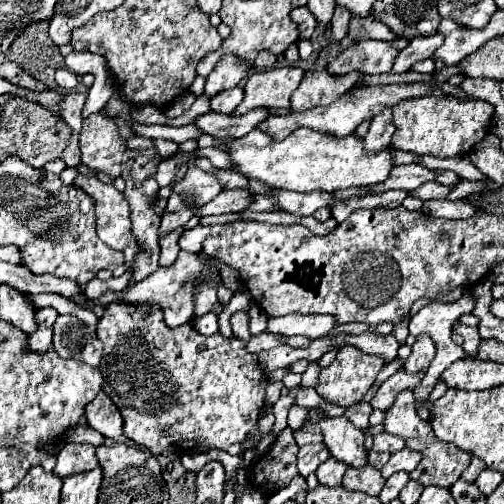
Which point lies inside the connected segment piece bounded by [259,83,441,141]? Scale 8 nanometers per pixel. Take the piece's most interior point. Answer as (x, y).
(342, 117)

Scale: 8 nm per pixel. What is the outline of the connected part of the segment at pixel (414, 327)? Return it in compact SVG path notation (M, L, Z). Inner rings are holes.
M465 291L465 295L463 295L461 299L457 299L457 301L453 301L453 303L437 303L437 301L435 301L435 303L429 303L429 305L425 305L423 309L419 309L419 313L417 313L415 317L411 317L408 327L409 333L415 337L427 333L427 335L433 339L435 347L437 347L437 355L435 355L435 359L431 361L431 367L427 369L427 373L425 373L423 381L419 383L419 387L413 389L415 405L417 405L417 407L429 407L429 395L431 395L435 383L439 381L441 373L443 373L443 371L445 371L453 361L465 357L463 347L459 347L459 345L455 345L455 343L451 341L451 331L453 331L453 323L455 323L461 315L471 313L473 307L475 307L473 295L471 295L471 291Z

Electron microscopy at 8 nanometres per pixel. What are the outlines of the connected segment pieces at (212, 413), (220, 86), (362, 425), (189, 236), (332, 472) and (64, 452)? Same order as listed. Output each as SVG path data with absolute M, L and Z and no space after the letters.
M111 303L105 307L105 315L101 317L99 321L99 327L97 327L97 335L99 335L99 341L103 343L103 363L99 365L99 371L103 375L103 391L111 397L111 401L119 407L121 415L123 415L123 431L125 435L135 441L137 445L143 445L147 447L151 453L155 455L161 455L163 449L175 445L175 447L183 447L187 451L193 451L193 449L205 449L205 447L217 447L217 449L223 449L231 455L237 455L241 451L241 445L245 449L251 449L255 447L253 439L249 439L249 431L257 425L257 417L259 417L259 411L263 407L263 401L265 401L265 387L267 387L267 377L263 375L261 367L259 367L259 361L257 361L257 355L255 353L247 353L245 351L245 345L239 337L223 337L221 333L215 333L215 335L201 335L195 327L193 327L193 321L187 321L175 329L167 327L165 319L163 319L163 311L159 311L159 307L155 305L139 305L139 307L133 307L129 303Z
M231 55L225 57L225 59L215 67L215 71L207 77L207 81L205 81L205 93L203 93L203 95L205 95L207 99L211 99L211 97L215 97L217 93L221 93L221 91L225 91L225 89L237 87L239 81L249 75L251 69L253 69L251 65L239 61L239 59L231 57Z
M357 403L357 405L351 405L347 411L345 411L345 417L359 429L367 429L369 425L369 403Z
M201 225L193 227L193 229L185 229L183 235L179 237L179 245L183 251L191 251L191 253L199 253L201 251L201 243L205 239L205 229Z
M329 457L325 463L321 463L315 471L317 479L321 485L327 485L327 487L335 487L335 485L341 485L341 479L343 479L343 473L345 473L347 465L345 463L339 463L339 459L333 459Z
M65 443L65 447L57 453L55 475L65 479L69 475L91 471L97 465L99 463L97 463L97 457L95 457L95 447L79 445L79 443Z

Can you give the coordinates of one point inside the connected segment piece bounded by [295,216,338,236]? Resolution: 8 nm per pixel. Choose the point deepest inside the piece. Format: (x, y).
(318, 228)

